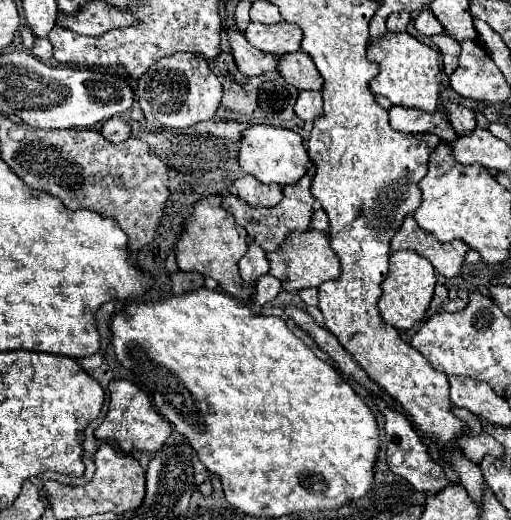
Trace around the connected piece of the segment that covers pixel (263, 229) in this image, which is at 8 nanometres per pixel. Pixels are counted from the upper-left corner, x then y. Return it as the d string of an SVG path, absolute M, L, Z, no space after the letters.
M306 173L296 185L286 185L284 187L284 197L282 201L272 207L272 209L256 209L252 205L248 205L246 201L242 201L240 197L236 195L226 195L222 197L222 207L226 207L236 223L240 227L244 227L248 231L248 235L254 239L254 243L258 243L264 251L272 253L272 251L278 251L280 245L286 241L286 237L292 233L292 231L306 231L310 229L310 223L312 223L312 205L314 205L314 197L310 193L310 183L312 183L312 173Z

